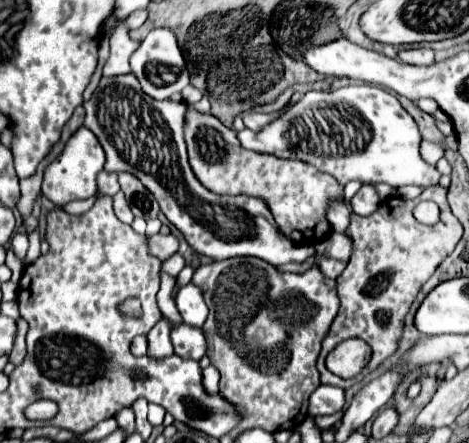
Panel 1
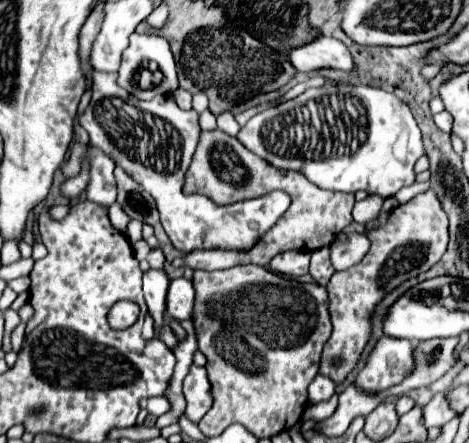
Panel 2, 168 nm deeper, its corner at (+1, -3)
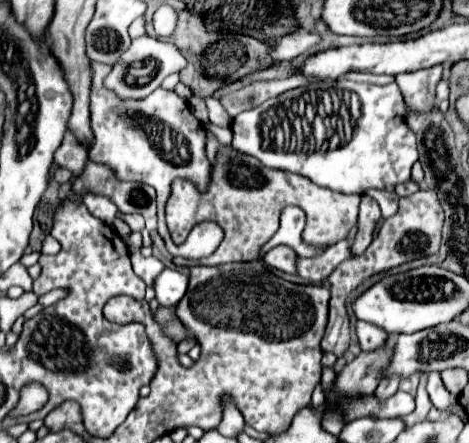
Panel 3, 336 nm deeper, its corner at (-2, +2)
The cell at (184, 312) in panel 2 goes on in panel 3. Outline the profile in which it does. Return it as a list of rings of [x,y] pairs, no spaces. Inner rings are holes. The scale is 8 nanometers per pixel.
[[[163,269],[159,277],[155,277],[155,283],[153,283],[155,299],[161,305],[177,305],[187,291],[187,283],[189,283],[189,277],[183,275],[181,271]]]

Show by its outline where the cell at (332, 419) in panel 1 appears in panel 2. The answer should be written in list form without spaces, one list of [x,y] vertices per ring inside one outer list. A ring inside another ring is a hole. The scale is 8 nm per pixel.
[[[332,396],[330,400],[326,400],[322,404],[316,404],[316,406],[308,406],[306,412],[304,412],[304,422],[308,422],[308,420],[324,422],[336,412],[336,408],[338,408],[338,396]]]

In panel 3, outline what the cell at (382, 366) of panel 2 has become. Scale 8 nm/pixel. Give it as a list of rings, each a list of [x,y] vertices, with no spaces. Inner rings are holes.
[[[357,321],[355,333],[359,337],[359,343],[361,343],[363,351],[373,351],[373,349],[381,347],[387,339],[387,333],[381,327],[375,327],[375,325],[365,323],[365,321]]]

